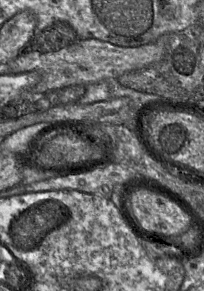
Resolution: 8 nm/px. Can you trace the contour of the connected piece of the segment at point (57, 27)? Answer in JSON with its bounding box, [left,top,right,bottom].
[23,21,81,52]

